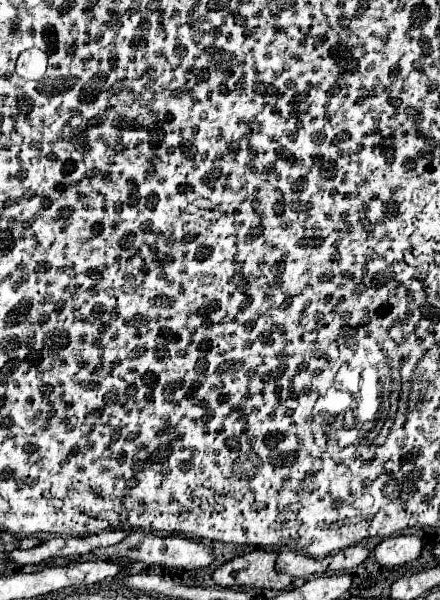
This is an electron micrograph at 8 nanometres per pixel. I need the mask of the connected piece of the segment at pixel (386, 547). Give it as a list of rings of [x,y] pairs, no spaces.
[[[388,536],[374,548],[374,558],[380,566],[400,566],[420,556],[422,540],[416,536]]]

